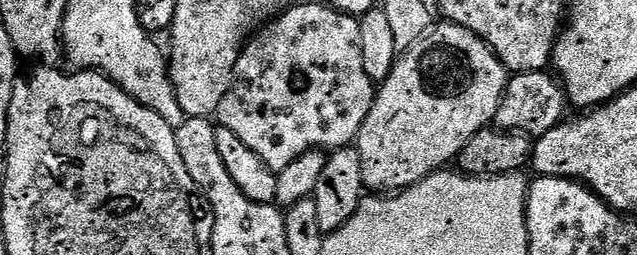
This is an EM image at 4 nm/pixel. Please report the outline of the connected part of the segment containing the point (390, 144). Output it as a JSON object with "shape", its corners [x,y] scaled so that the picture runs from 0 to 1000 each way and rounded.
{"shape":[[[703,86],[681,90],[658,165],[625,216],[614,290],[590,349],[582,447],[564,510],[557,576],[570,635],[575,741],[586,761],[622,761],[710,647],[727,573],[779,475],[799,302],[786,231],[739,118]]]}

